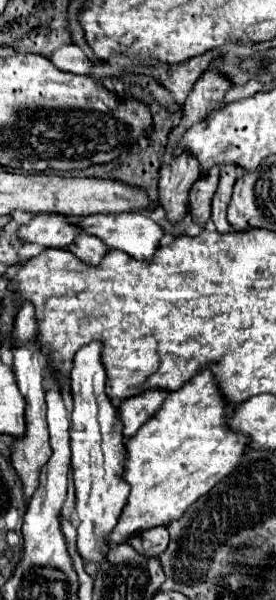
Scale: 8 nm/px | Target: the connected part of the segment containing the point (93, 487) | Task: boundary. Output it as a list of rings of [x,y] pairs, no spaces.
[[[93,341],[81,347],[73,359],[71,371],[71,395],[73,395],[73,429],[71,433],[71,451],[73,451],[73,477],[77,493],[77,549],[85,563],[99,563],[101,571],[107,571],[107,561],[103,549],[105,537],[117,525],[117,519],[123,511],[123,505],[129,495],[129,485],[119,477],[125,463],[125,447],[121,435],[121,421],[117,409],[111,405],[105,395],[105,369],[101,363],[101,343]]]

